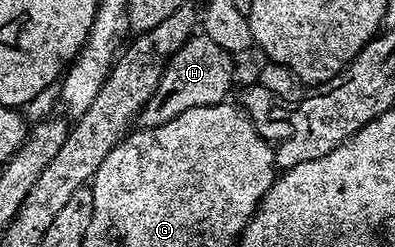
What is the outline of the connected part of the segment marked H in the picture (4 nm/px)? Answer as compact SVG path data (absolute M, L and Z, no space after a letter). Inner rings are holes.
M194 35L180 51L169 58L155 91L141 108L139 121L146 129L154 129L195 107L222 104L233 85L234 58L219 43L211 43L204 35Z

